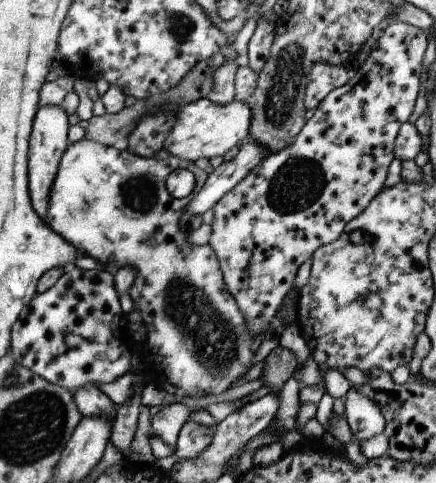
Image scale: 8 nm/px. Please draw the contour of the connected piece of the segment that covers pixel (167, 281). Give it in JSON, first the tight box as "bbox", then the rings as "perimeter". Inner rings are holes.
{"bbox":[43,138,263,397],"perimeter":[[[82,138],[76,143],[69,143],[64,149],[43,215],[43,221],[50,229],[80,253],[104,265],[103,269],[113,273],[125,266],[133,268],[135,277],[128,293],[146,331],[148,361],[164,367],[168,387],[172,387],[170,391],[174,391],[176,397],[201,397],[198,393],[216,395],[234,383],[241,383],[249,369],[250,358],[263,339],[247,335],[243,318],[234,299],[227,293],[217,258],[208,245],[192,246],[186,235],[179,231],[178,221],[190,197],[200,190],[206,179],[207,174],[197,169],[193,162],[178,160],[173,156],[162,161],[152,157],[142,158],[126,149],[116,150]],[[176,169],[192,173],[195,187],[188,197],[172,198],[166,191],[166,179]]]}

